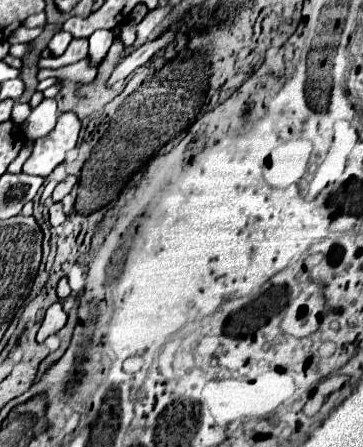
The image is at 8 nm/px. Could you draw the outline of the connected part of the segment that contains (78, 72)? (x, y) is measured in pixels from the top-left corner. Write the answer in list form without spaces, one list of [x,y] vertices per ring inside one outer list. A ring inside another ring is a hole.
[[[81,59],[81,61],[73,63],[73,65],[61,67],[61,69],[41,69],[41,71],[37,73],[37,79],[43,81],[43,79],[47,79],[47,77],[59,77],[59,79],[63,79],[63,81],[67,79],[67,81],[85,85],[85,83],[93,83],[95,77],[97,77],[97,73],[98,67],[91,67],[91,65],[87,65],[87,59]]]

